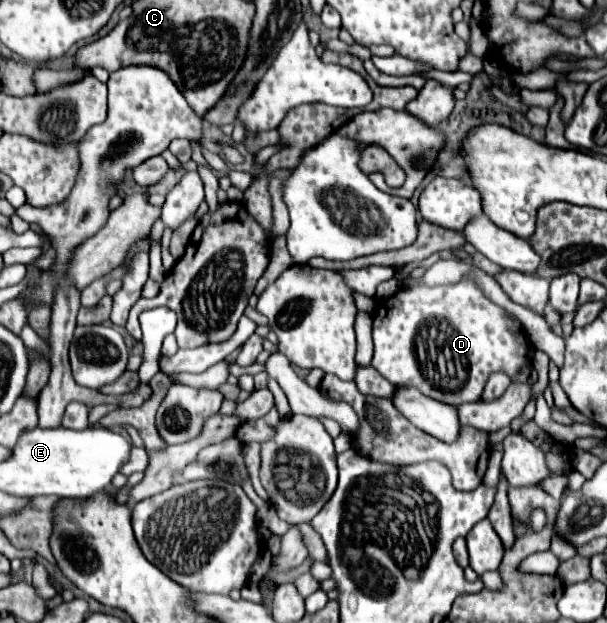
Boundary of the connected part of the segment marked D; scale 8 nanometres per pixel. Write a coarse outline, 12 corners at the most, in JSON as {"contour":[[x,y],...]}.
{"contour":[[470,278],[404,286],[372,366],[450,406],[534,358]]}

